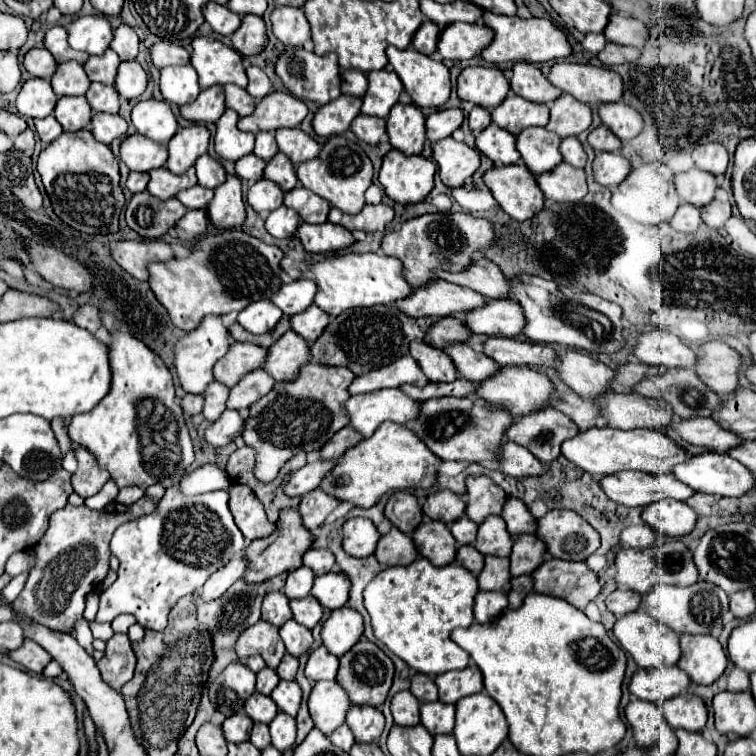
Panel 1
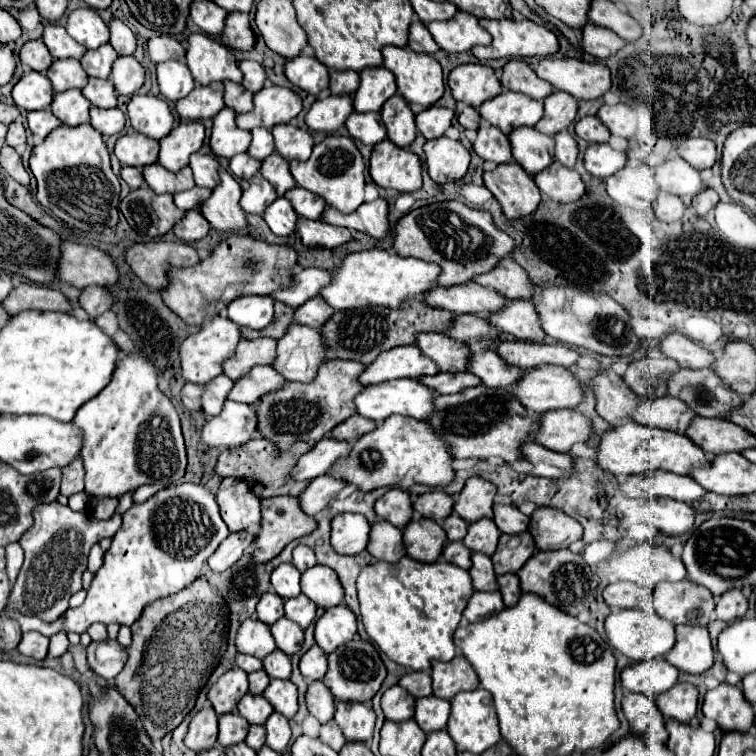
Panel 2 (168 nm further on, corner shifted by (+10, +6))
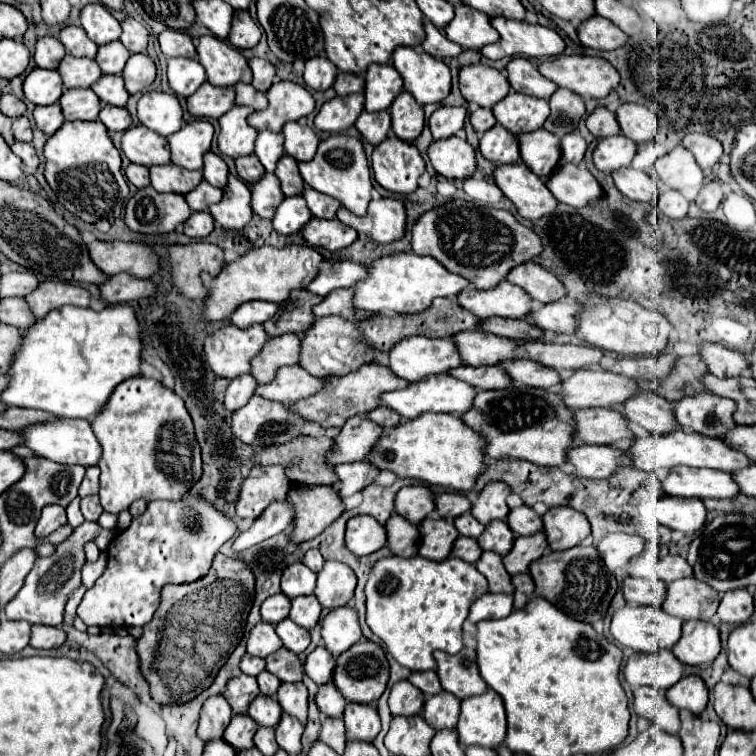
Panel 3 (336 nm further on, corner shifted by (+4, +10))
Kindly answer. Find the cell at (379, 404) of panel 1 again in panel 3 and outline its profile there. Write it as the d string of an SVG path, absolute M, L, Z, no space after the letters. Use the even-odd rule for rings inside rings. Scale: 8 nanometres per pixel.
M435 374L429 376L427 380L419 380L409 384L409 388L405 390L395 390L395 392L387 392L381 396L381 402L389 408L393 408L395 412L399 412L403 416L403 420L411 420L417 418L425 412L451 412L451 414L465 414L471 406L473 406L473 398L477 394L477 388L473 388L471 384L457 380L449 374Z

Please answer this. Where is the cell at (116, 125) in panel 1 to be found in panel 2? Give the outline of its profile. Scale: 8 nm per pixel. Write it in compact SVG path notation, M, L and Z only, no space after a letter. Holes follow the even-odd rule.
M91 106L89 110L91 114L91 126L101 132L105 138L113 136L113 134L119 134L125 126L125 116L119 108L109 108L109 110L103 110L103 108L97 108L97 106Z

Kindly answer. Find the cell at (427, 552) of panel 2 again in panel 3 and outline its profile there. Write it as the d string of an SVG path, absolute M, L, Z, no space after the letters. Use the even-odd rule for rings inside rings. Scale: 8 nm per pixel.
M427 518L427 520L423 520L423 524L419 524L419 532L421 532L419 554L423 558L437 560L437 562L445 560L451 554L453 542L459 536L455 524L447 522L445 518L439 518L439 520Z

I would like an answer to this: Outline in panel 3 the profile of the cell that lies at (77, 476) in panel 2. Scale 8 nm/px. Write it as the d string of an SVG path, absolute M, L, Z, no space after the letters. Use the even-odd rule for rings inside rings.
M97 466L87 468L87 474L85 474L85 478L81 482L81 488L79 488L81 498L93 496L93 494L99 494L99 468Z

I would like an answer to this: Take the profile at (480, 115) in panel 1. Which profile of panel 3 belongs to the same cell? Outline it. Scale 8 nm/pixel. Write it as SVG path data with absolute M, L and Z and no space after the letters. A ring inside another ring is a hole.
M475 108L473 112L471 112L471 116L469 116L469 120L471 120L471 124L473 124L473 128L475 128L475 132L479 134L483 134L487 132L489 128L493 128L495 126L495 116L493 116L493 112L489 110L489 108Z

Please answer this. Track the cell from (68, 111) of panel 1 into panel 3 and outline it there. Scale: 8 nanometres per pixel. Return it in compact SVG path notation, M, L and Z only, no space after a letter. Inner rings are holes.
M91 88L65 90L59 98L65 120L97 120L101 110L101 100Z

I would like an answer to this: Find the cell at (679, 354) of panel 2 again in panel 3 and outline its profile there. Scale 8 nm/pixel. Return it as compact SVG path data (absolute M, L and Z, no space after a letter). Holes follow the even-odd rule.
M703 344L701 358L707 362L707 368L717 378L741 376L747 370L747 356L743 352L725 348L721 344Z

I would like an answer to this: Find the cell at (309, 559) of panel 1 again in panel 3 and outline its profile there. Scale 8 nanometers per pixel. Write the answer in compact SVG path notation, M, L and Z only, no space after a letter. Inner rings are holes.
M307 550L305 552L305 558L303 558L303 564L307 568L311 568L313 572L319 572L323 568L323 564L325 564L325 558L321 556L319 550Z

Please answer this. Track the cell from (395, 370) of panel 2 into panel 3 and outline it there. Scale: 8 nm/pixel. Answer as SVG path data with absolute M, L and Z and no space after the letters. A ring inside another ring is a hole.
M411 336L395 344L389 358L389 368L409 382L449 372L465 364L451 338L431 340L425 336Z

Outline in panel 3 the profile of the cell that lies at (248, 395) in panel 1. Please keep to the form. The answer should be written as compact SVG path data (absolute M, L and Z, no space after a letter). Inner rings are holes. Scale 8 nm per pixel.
M295 364L295 366L283 366L279 370L279 376L271 384L261 384L255 392L267 400L293 406L295 402L323 390L325 384L327 384L325 378L315 378Z

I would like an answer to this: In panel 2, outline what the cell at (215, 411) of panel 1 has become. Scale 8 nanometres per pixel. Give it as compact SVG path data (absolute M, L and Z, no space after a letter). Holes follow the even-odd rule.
M217 376L209 384L205 384L203 396L201 396L201 406L205 416L217 416L223 408L223 402L227 398L227 392L233 388L233 380L227 376Z

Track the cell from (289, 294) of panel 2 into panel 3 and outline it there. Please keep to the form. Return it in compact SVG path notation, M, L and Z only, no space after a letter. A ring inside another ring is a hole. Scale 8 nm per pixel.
M325 262L317 274L317 278L307 286L309 292L319 296L327 296L331 290L337 288L351 288L359 280L367 278L367 266L357 262Z

